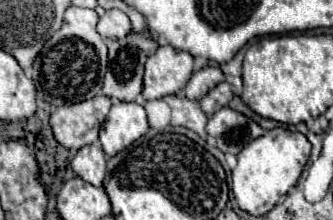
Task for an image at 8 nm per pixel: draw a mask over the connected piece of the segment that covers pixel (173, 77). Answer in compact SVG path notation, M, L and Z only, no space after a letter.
M159 41L161 47L145 63L143 75L143 99L161 99L175 95L193 73L193 55L173 49L167 41Z

